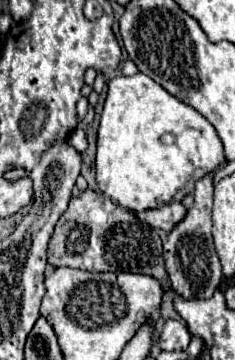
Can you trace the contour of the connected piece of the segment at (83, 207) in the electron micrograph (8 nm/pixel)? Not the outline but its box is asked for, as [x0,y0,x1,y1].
[47,189,167,281]

